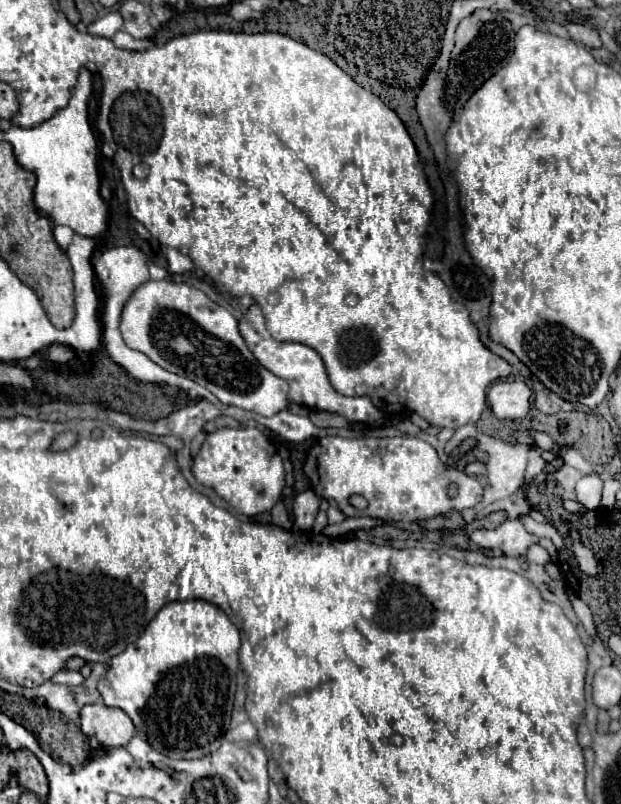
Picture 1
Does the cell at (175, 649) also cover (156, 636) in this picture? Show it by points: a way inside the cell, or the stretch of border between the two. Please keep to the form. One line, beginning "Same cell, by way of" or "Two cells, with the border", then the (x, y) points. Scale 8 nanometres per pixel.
Same cell, by way of (167, 644)

